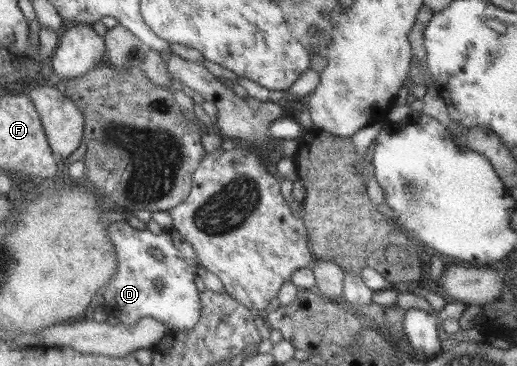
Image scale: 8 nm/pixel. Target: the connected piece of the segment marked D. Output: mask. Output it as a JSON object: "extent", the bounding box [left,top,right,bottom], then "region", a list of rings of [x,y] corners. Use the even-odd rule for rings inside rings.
{"extent":[102,220,201,331],"region":[[[117,220],[107,226],[109,242],[113,244],[113,251],[115,253],[115,260],[117,260],[117,267],[113,277],[103,286],[102,309],[107,315],[115,316],[119,319],[121,324],[129,326],[141,317],[150,317],[161,324],[167,326],[167,331],[187,331],[197,323],[201,313],[201,303],[199,299],[199,291],[193,284],[193,279],[197,275],[199,267],[198,259],[195,251],[190,243],[185,242],[182,238],[172,231],[163,230],[159,235],[153,235],[147,228],[144,230],[137,230],[125,220]],[[149,249],[159,249],[163,258],[157,260]],[[153,281],[161,281],[161,288],[157,288]]]}

